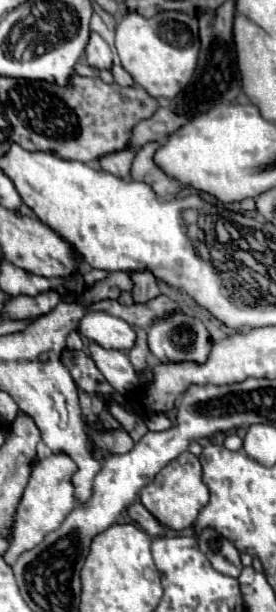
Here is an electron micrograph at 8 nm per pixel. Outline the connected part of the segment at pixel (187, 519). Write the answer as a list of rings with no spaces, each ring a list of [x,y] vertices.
[[[185,451],[183,455],[173,459],[169,465],[165,465],[159,471],[159,475],[147,487],[141,489],[139,499],[165,527],[175,529],[175,531],[191,527],[195,523],[201,507],[205,507],[209,501],[209,489],[201,479],[199,457]]]

